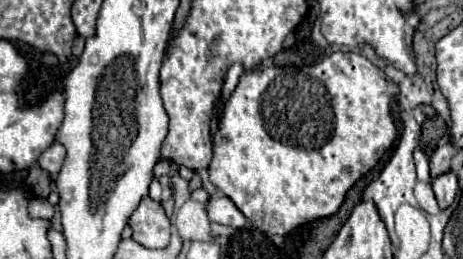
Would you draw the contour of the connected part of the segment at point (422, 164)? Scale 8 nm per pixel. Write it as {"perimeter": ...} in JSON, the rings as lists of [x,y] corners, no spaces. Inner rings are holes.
{"perimeter":[[[420,149],[414,153],[414,161],[416,161],[416,169],[418,169],[418,179],[420,179],[420,181],[430,183],[430,181],[432,181],[432,177],[430,177],[428,159],[426,159],[426,155],[424,155]]]}

